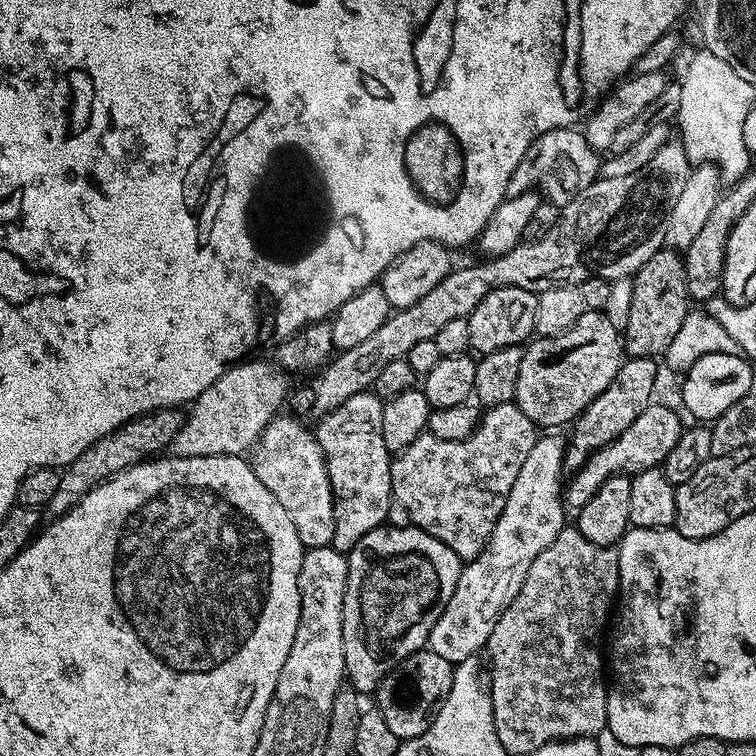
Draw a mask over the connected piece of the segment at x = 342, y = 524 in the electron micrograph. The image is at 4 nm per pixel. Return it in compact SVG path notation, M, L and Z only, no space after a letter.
M359 392L314 424L332 487L334 538L331 547L345 554L352 552L370 530L381 527L390 514L394 456L386 450L386 441L382 438L383 409L384 401L375 392Z

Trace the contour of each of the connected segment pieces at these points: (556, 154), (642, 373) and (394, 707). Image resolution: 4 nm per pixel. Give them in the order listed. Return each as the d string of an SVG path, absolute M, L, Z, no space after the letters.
M571 127L547 131L531 144L522 162L515 168L507 183L506 198L538 189L549 203L564 207L571 204L584 187L599 177L601 163L599 153L588 145L579 129Z
M633 356L625 359L618 374L614 374L614 382L610 382L610 386L606 386L606 390L602 390L602 394L598 394L598 398L594 398L594 402L590 402L590 406L586 406L586 410L582 410L582 414L576 416L570 425L572 433L567 433L564 445L565 473L577 472L586 464L590 454L614 442L614 438L618 438L618 434L622 434L622 430L626 430L626 426L631 426L634 418L638 418L638 414L642 414L642 410L646 410L646 406L653 403L656 364L657 361L651 356Z
M427 650L410 654L410 658L398 662L398 666L382 678L374 693L375 707L379 708L382 718L386 718L391 733L396 734L401 742L426 734L442 702L446 702L446 694L450 694L455 673L455 667L446 662L446 658Z

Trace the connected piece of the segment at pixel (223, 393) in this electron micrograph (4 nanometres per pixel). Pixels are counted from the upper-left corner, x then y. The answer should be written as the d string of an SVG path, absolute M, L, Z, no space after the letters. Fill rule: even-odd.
M253 358L247 362L232 365L202 394L193 400L184 417L182 430L174 434L170 445L174 456L244 456L255 445L264 432L264 427L285 407L290 391L289 377L283 368L275 363L267 364L264 358Z

